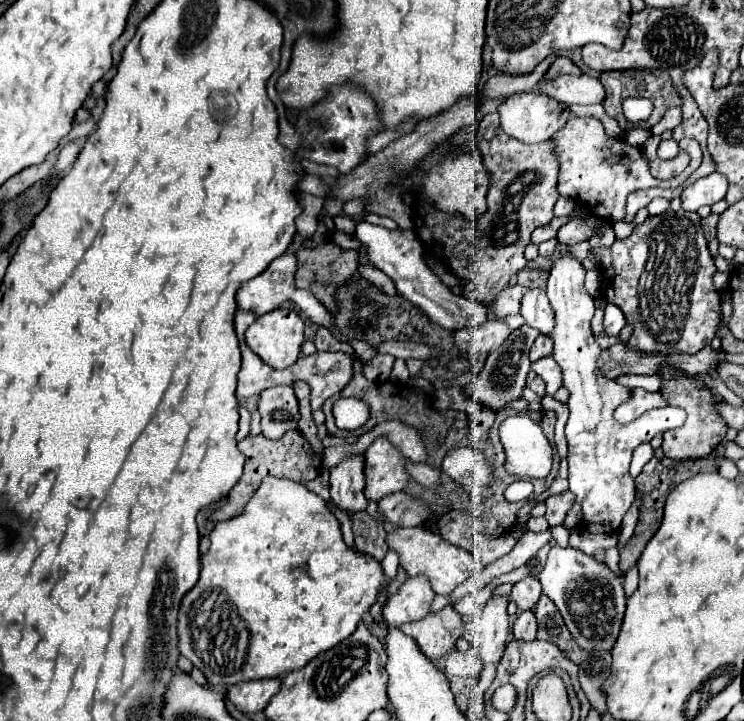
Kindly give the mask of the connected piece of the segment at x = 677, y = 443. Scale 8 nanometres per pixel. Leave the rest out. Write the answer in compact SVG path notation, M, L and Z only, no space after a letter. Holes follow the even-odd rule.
M670 361L662 363L658 369L658 375L662 379L662 387L660 393L666 399L668 405L674 407L682 407L686 411L686 423L678 429L666 431L664 433L664 441L662 441L662 449L664 455L670 459L692 459L692 457L702 457L702 455L710 455L714 451L714 447L726 437L728 425L724 423L724 419L718 415L714 403L722 401L718 395L714 397L714 393L708 389L708 385L700 379L694 379L692 375L684 373L682 369L676 369ZM688 377L688 379L682 379ZM676 379L676 381L672 381Z

